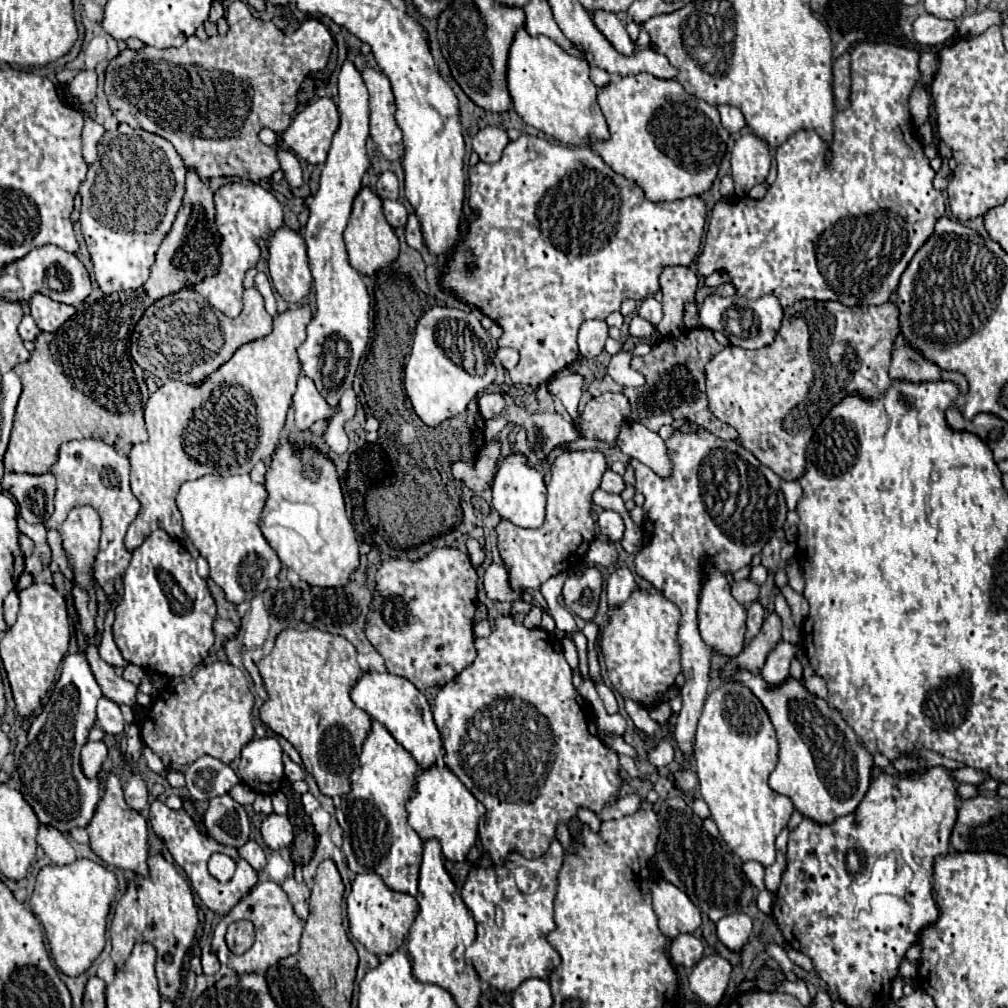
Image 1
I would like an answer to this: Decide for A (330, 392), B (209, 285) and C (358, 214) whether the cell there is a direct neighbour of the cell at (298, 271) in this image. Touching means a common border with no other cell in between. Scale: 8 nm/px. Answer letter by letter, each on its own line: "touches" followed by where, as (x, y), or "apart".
A: touches (308, 259)
B: touches (274, 231)
C: apart

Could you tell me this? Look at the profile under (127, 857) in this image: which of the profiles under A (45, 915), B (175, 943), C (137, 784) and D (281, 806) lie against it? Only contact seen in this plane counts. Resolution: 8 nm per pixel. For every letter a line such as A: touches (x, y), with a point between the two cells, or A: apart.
A: touches (106, 864)
B: touches (148, 870)
C: touches (127, 803)
D: apart

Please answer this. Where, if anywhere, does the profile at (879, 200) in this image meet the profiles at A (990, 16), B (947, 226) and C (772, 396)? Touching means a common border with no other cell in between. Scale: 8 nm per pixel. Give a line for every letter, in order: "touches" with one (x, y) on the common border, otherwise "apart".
A: apart
B: touches (936, 221)
C: touches (837, 301)

